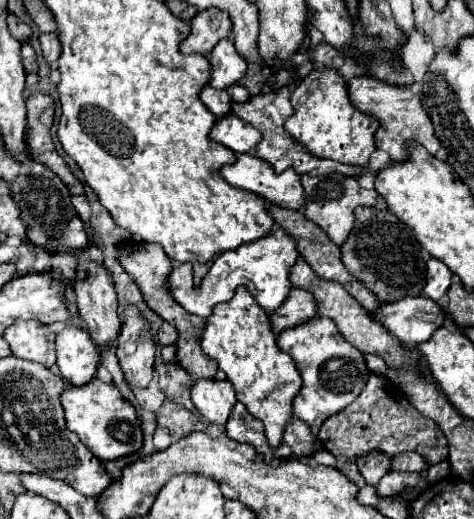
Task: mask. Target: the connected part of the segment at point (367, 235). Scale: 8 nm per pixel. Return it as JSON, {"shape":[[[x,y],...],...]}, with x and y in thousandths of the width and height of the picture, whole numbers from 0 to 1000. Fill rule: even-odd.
{"shape":[[[795,399],[749,403],[749,441],[719,472],[719,491],[732,522],[774,549],[774,557],[783,557],[783,565],[791,565],[808,584],[880,572],[892,561],[905,487],[880,468],[871,445],[821,407],[804,407]]]}

